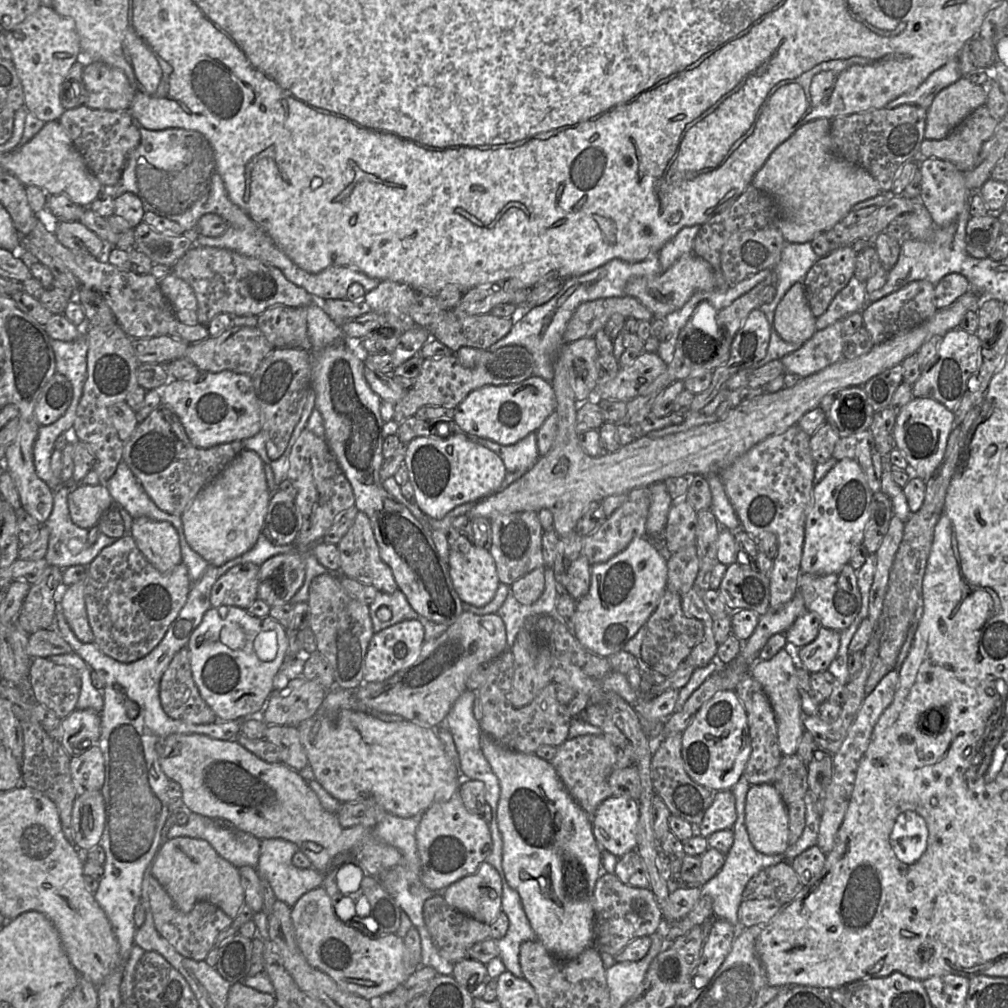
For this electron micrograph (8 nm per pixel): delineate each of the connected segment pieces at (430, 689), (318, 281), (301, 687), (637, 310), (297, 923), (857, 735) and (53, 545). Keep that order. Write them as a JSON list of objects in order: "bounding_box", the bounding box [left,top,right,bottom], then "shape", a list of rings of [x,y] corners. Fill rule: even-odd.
[{"bounding_box":[355,611,507,727],"shape":[[[463,611],[438,638],[424,642],[412,664],[385,681],[363,683],[355,691],[356,696],[372,710],[402,716],[405,720],[422,727],[437,727],[444,724],[455,701],[467,690],[466,684],[471,673],[480,664],[493,661],[507,650],[506,640],[505,624],[497,613],[477,615]]]},{"bounding_box":[263,245,381,302],"shape":[[[278,245],[277,259],[263,262],[278,268],[289,281],[304,288],[319,302],[347,299],[347,290],[355,282],[360,283],[367,292],[375,289],[381,282],[380,279],[351,266],[330,266],[317,273],[308,272],[297,265]]]},{"bounding_box":[264,677,327,727],"shape":[[[296,677],[285,689],[271,694],[264,708],[264,722],[268,726],[298,727],[317,713],[327,693],[319,683]]]},{"bounding_box":[563,296,653,344],"shape":[[[631,296],[600,298],[581,303],[573,312],[563,332],[563,343],[568,344],[585,337],[594,337],[595,333],[604,328],[608,319],[614,314],[621,314],[625,318],[633,317],[638,321],[652,322],[653,313],[640,301]]]},{"bounding_box":[291,886,419,1000],"shape":[[[323,886],[298,900],[292,907],[291,919],[298,947],[307,962],[330,976],[342,990],[366,1000],[393,992],[419,968],[411,965],[404,939],[397,934],[372,938],[343,922]]]},{"bounding_box":[817,670,899,855],"shape":[[[897,670],[890,671],[881,679],[876,688],[865,697],[860,709],[858,710],[856,718],[849,728],[844,742],[842,743],[838,752],[832,756],[832,780],[828,788],[823,812],[820,817],[817,838],[817,846],[826,855],[833,849],[836,842],[837,833],[846,816],[853,795],[860,762],[868,748],[874,727],[883,712],[892,703],[898,688],[898,684],[899,672]]]},{"bounding_box":[45,482,117,570],"shape":[[[65,482],[54,490],[53,509],[45,524],[49,529],[49,542],[45,559],[48,565],[54,565],[62,570],[74,566],[88,566],[107,546],[117,539],[106,536],[103,532],[98,540],[90,544],[88,533],[90,529],[83,529],[75,525],[68,508],[68,495],[76,486],[75,482]],[[71,539],[79,539],[83,548],[78,554],[72,554],[68,548]]]}]

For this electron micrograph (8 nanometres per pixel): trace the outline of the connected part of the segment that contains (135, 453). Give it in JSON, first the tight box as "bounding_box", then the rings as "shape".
{"bounding_box":[122,403,243,517],"shape":[[[160,403],[145,420],[138,423],[130,438],[124,442],[122,460],[159,509],[181,517],[198,493],[243,450],[242,441],[208,449],[195,447],[170,405]]]}

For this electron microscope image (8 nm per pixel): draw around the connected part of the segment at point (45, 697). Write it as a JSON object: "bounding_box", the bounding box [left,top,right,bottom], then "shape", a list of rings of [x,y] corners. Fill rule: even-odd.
{"bounding_box":[29,657,81,719],"shape":[[[36,657],[30,662],[29,678],[32,698],[53,710],[59,719],[64,719],[76,709],[81,678],[74,668]]]}

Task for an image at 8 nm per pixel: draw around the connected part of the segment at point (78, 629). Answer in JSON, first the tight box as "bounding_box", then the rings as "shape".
{"bounding_box":[58,573,94,643],"shape":[[[86,573],[85,578],[80,580],[79,582],[68,586],[65,590],[62,590],[58,597],[58,604],[62,614],[65,617],[69,627],[75,634],[75,636],[83,643],[92,643],[94,642],[94,635],[92,633],[92,629],[88,622],[86,604],[84,599],[86,586]]]}

